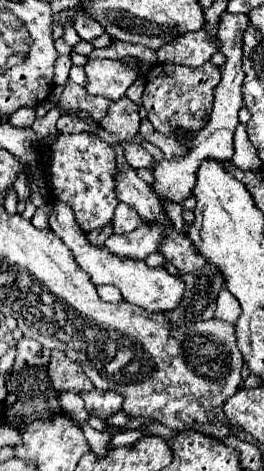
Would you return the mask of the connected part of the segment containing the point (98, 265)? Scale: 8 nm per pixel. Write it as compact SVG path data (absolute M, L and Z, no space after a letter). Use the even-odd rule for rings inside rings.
M49 200L47 222L49 222L49 228L71 248L77 264L91 276L91 282L95 286L113 284L129 304L135 304L147 312L169 312L179 304L179 300L185 292L185 284L177 276L169 274L165 268L149 268L149 266L145 266L143 260L113 256L105 246L91 244L87 240L87 234L83 230L79 230L73 210L67 204Z

